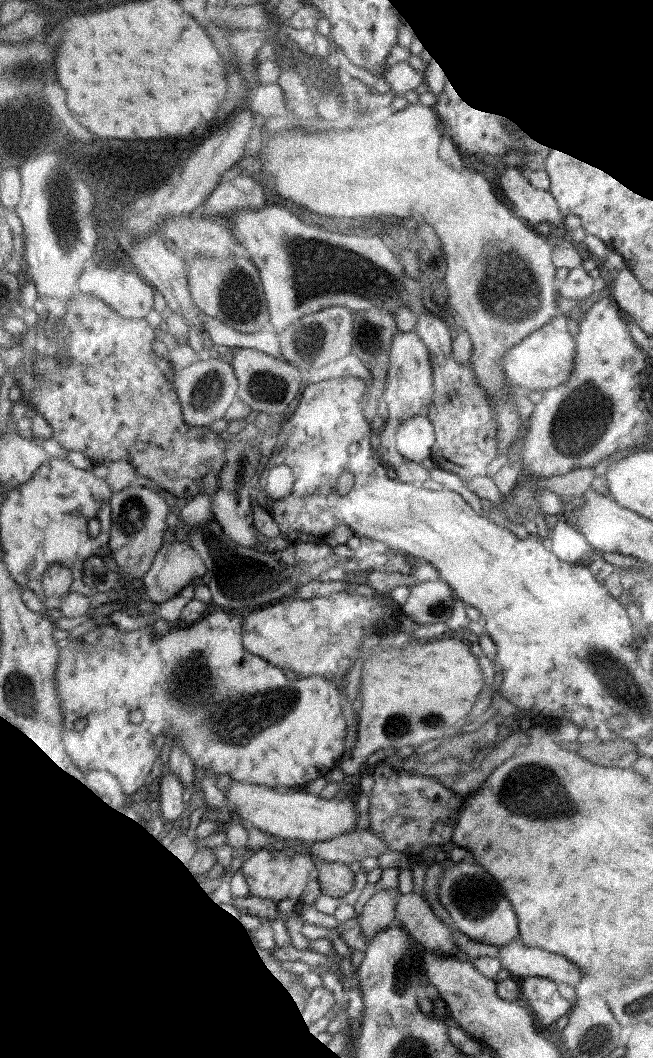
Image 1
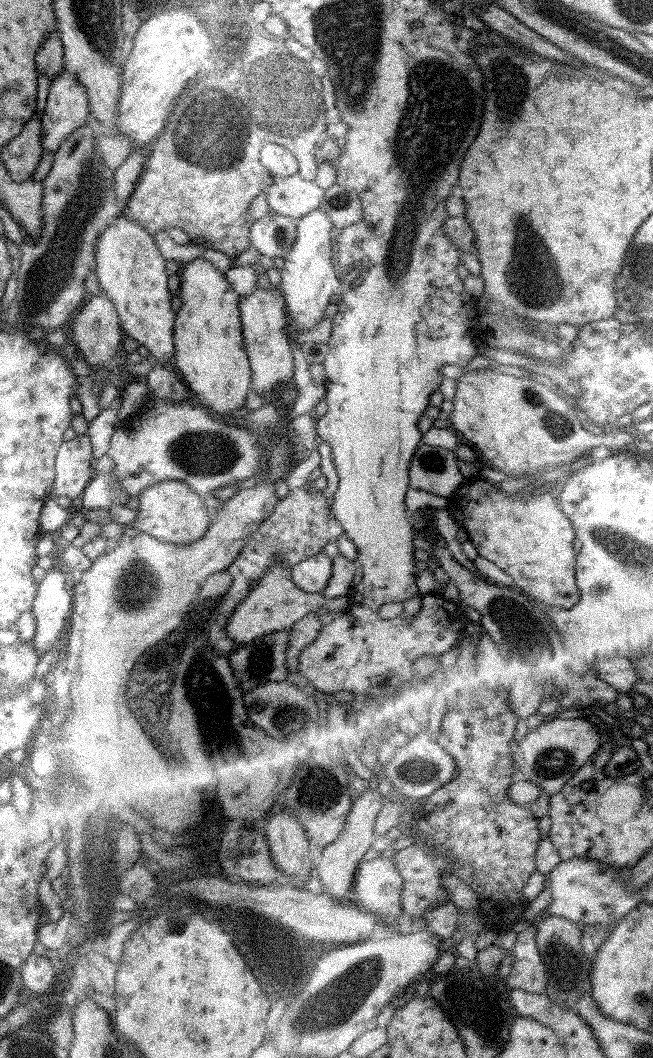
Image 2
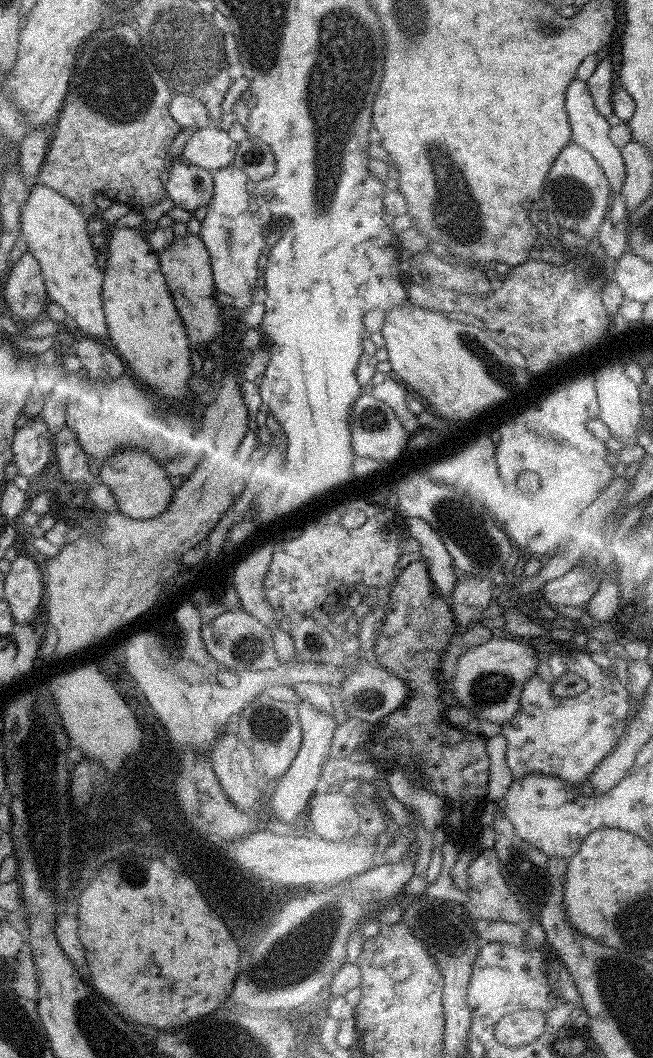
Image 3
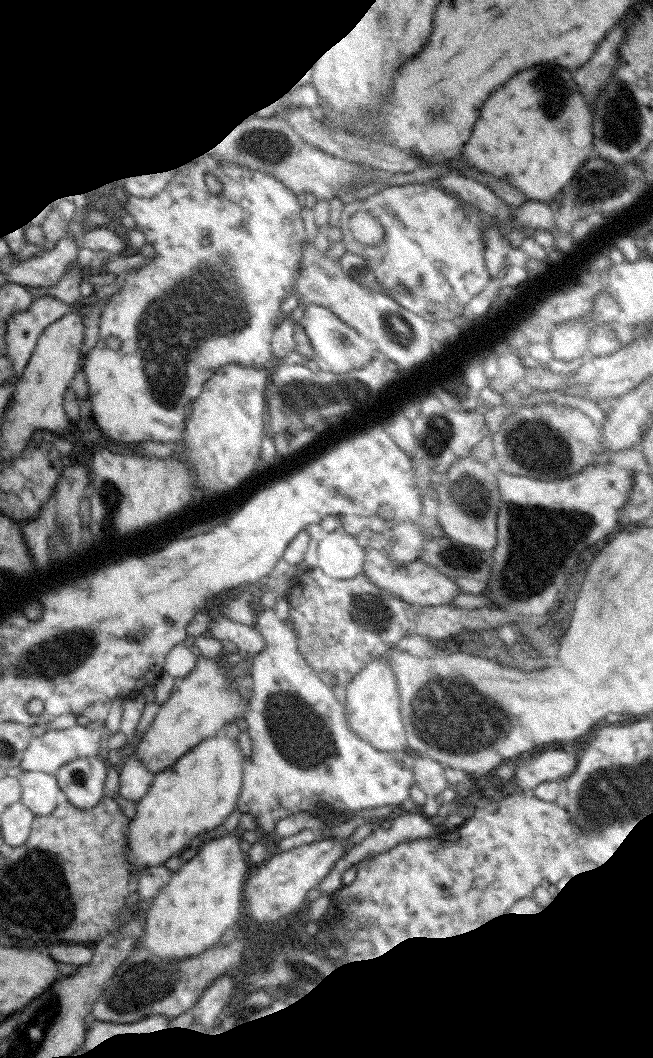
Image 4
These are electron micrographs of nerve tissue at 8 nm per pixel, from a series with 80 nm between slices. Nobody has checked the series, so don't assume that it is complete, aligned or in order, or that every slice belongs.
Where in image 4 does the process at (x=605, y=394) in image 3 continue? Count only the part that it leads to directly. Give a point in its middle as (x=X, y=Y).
(x=39, y=402)

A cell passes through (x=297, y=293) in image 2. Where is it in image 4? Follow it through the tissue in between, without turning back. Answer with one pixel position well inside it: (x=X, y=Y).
(x=46, y=753)

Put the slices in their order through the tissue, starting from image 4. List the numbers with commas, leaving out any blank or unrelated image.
4, 1, 2, 3

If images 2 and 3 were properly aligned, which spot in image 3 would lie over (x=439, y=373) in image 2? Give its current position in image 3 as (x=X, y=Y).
(x=373, y=323)

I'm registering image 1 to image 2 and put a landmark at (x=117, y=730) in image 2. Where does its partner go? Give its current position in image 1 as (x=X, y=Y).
(x=401, y=192)

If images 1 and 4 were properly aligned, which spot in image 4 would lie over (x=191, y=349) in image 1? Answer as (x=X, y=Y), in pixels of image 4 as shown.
(x=495, y=375)

